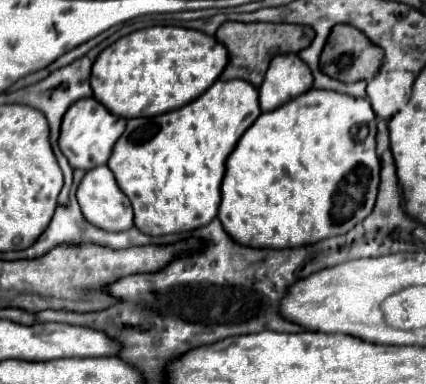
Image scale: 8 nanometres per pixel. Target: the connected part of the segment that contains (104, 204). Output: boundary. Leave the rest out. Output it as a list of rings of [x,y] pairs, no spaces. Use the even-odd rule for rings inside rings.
[[[100,165],[96,169],[90,169],[86,171],[84,179],[80,181],[78,185],[78,203],[80,203],[80,209],[86,217],[86,221],[92,221],[96,227],[104,229],[104,231],[124,231],[124,229],[130,229],[134,223],[132,223],[132,205],[128,201],[128,197],[120,191],[118,183],[114,181],[114,175],[112,171],[106,167],[106,165]]]

